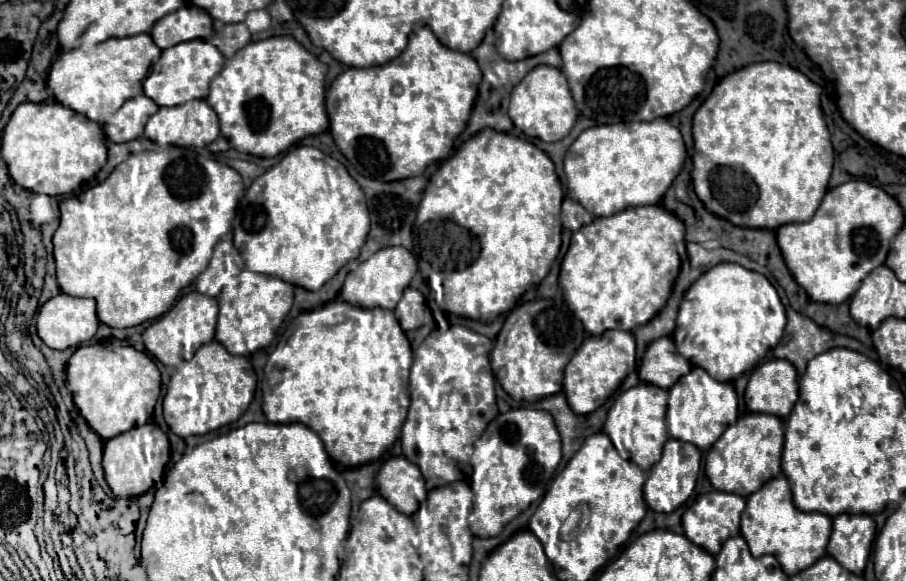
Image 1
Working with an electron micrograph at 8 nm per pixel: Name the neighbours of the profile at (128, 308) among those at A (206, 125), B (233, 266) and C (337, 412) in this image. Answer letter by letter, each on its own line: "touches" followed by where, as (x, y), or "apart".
A: touches (178, 146)
B: touches (211, 256)
C: apart

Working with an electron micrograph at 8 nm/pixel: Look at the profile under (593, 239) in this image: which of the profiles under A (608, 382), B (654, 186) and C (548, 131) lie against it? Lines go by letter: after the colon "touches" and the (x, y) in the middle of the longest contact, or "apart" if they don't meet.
A: touches (608, 330)
B: touches (626, 208)
C: apart

